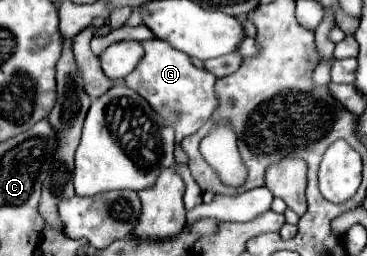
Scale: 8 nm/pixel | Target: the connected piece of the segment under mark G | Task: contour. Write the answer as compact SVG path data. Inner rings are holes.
M160 39L144 41L144 59L138 63L136 71L126 77L126 85L132 87L136 93L140 93L150 107L170 125L174 127L176 139L174 143L178 145L184 137L194 135L216 111L218 107L218 97L214 91L216 77L208 73L206 69L198 69L192 65L190 57L168 43Z

